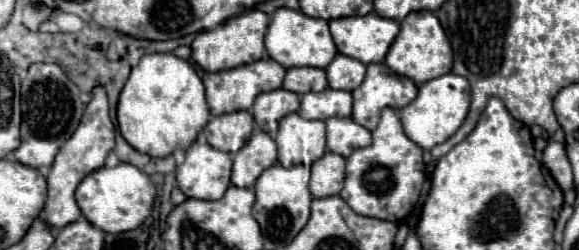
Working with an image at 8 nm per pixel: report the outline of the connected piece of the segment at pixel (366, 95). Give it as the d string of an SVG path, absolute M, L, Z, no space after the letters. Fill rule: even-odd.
M385 63L367 67L363 83L353 93L353 121L373 131L385 107L403 109L417 97L417 85L409 77L393 73Z

